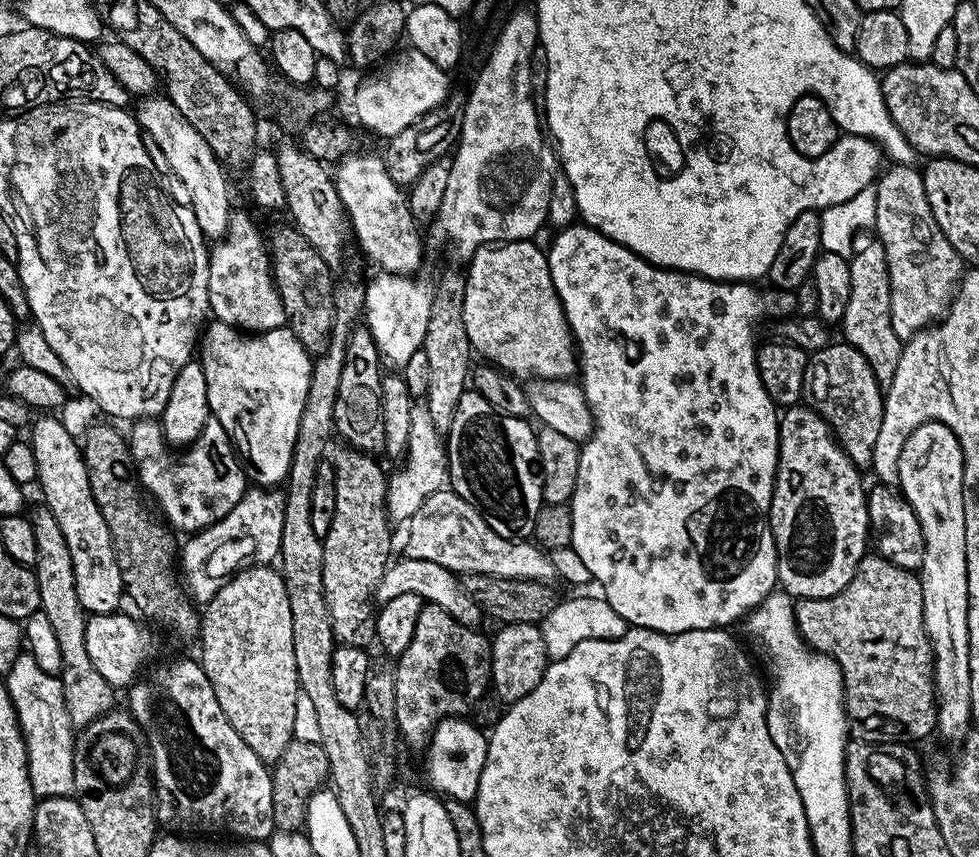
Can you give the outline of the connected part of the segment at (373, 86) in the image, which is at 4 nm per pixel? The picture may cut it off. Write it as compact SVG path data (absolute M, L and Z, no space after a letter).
M411 46L405 49L371 71L354 92L354 112L359 122L383 138L401 133L418 118L439 108L451 95L447 71L434 65L418 49Z

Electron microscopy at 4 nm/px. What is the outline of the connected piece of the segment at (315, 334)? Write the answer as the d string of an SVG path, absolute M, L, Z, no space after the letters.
M295 228L282 230L273 238L271 236L268 245L273 280L283 300L287 327L302 342L309 355L320 355L328 349L333 326L333 294L336 286L332 284L332 270Z

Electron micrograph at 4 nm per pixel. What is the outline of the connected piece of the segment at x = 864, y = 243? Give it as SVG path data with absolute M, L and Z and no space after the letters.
M872 234L856 237L848 261L850 266L850 303L842 321L843 339L854 346L870 362L870 370L881 386L886 386L898 370L898 358L902 341L894 334L894 322L890 322L890 270L886 262L886 250L882 242Z

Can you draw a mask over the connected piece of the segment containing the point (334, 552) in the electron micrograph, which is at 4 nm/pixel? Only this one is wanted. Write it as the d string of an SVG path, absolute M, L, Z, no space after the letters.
M340 446L334 452L330 456L334 470L334 518L330 522L330 530L322 537L322 586L336 643L368 648L376 639L376 622L373 613L368 613L368 603L372 596L374 600L377 595L380 579L390 560L388 555L392 552L393 525L388 518L388 506L384 503L388 493L388 476L380 469L380 464L376 461L379 459L375 455L360 452L351 446Z

